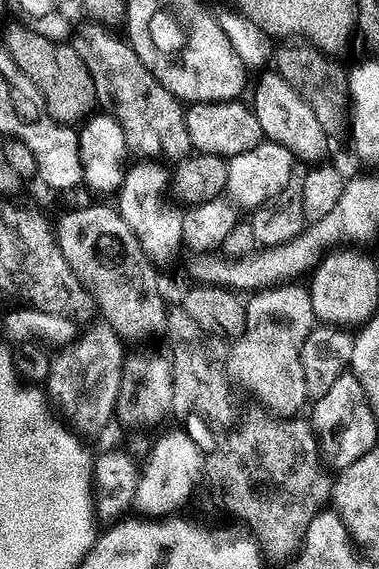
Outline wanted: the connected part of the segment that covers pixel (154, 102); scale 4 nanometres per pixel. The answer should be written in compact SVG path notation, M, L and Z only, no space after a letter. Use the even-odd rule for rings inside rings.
M87 21L76 30L73 46L92 74L96 85L97 104L106 114L112 115L125 133L125 141L136 156L147 161L178 161L190 154L193 148L189 141L189 129L185 129L184 104L137 57L126 38L119 39L114 30L102 23Z

